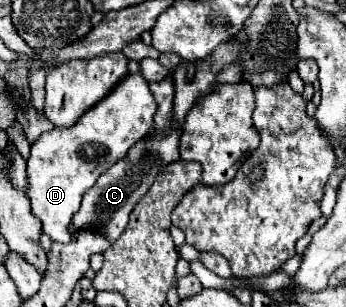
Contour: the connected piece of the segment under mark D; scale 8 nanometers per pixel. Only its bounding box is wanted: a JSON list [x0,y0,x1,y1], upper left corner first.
[26,74,156,242]

